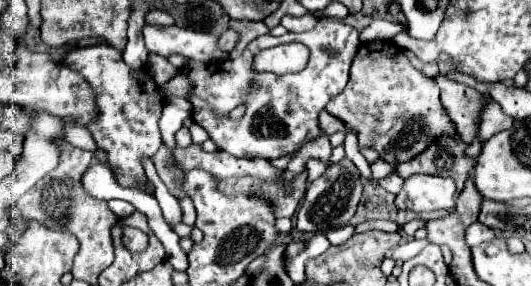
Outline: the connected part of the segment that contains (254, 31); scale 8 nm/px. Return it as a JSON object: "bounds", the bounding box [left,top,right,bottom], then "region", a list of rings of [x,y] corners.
{"bounds":[231,21,269,57],"region":[[[231,21],[231,27],[233,29],[239,29],[239,33],[241,33],[241,39],[239,39],[239,45],[231,51],[231,55],[235,57],[235,55],[241,55],[243,53],[243,49],[253,41],[253,39],[257,39],[257,37],[261,37],[261,35],[269,35],[269,29],[267,29],[267,25],[263,23],[263,21],[255,21],[255,23],[251,23],[251,21],[247,21],[247,23],[243,23],[243,21]]]}

